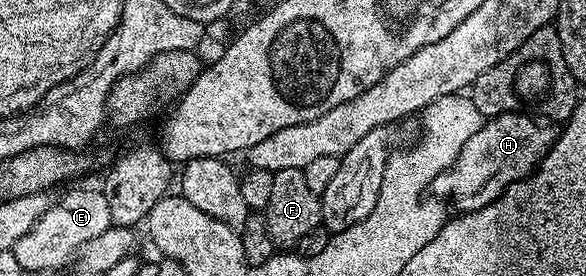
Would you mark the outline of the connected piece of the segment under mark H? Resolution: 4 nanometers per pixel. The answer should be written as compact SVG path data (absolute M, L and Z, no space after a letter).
M517 113L488 117L480 130L469 136L455 163L431 181L430 193L436 199L446 200L452 207L455 205L456 211L466 212L485 208L485 204L500 198L514 182L528 178L553 148L557 130L554 125L546 126L527 114Z

